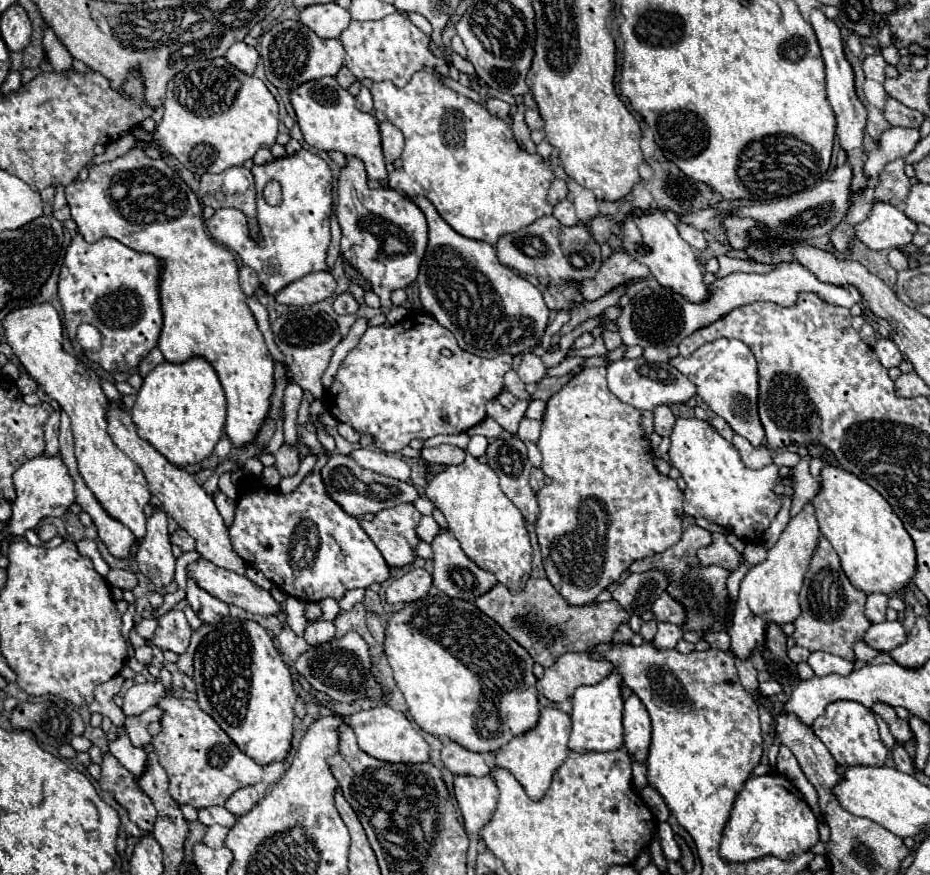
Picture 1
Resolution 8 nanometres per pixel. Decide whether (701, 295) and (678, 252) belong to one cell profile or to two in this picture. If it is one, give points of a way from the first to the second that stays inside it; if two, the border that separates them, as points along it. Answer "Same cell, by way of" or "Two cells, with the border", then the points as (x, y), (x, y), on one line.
Same cell, by way of (693, 273)

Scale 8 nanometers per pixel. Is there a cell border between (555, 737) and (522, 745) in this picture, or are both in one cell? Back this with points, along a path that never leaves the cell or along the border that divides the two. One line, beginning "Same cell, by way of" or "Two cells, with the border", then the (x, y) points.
Same cell, by way of (544, 743)

